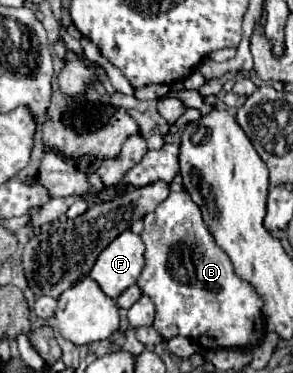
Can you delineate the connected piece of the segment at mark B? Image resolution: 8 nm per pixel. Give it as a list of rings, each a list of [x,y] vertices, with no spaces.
[[[171,192],[155,212],[149,212],[143,218],[143,244],[145,244],[145,268],[137,284],[143,288],[155,304],[155,322],[153,326],[159,334],[169,340],[173,336],[187,336],[195,340],[203,350],[215,348],[255,348],[265,334],[263,322],[263,298],[253,284],[239,278],[233,270],[231,258],[217,246],[209,226],[205,224],[199,206],[191,200],[189,192]]]

